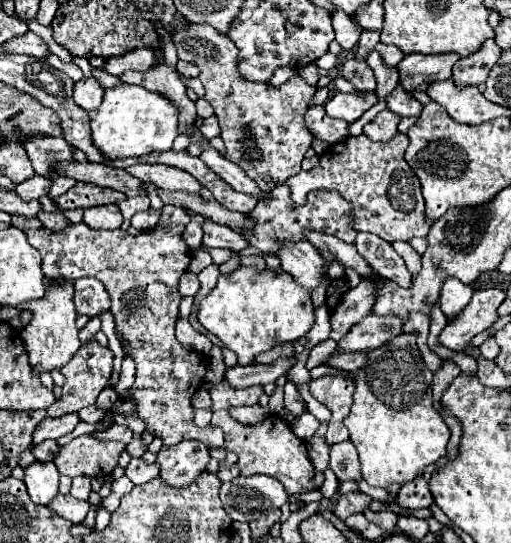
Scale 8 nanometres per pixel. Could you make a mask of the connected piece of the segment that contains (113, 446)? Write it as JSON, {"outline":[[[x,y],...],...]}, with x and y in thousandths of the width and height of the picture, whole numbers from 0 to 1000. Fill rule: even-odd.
{"outline":[[[157,801],[117,823],[106,853],[110,864],[133,878],[172,875],[207,882],[231,856],[239,827],[243,820],[227,812],[196,812],[180,801]]]}

